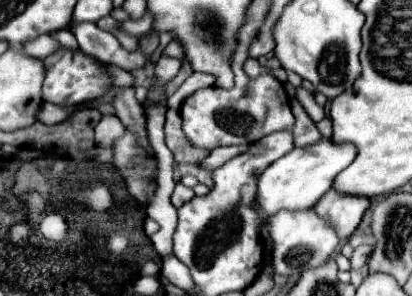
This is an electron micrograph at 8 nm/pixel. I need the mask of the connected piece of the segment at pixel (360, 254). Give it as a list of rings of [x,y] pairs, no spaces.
[[[370,245],[356,247],[356,249],[354,249],[354,253],[352,253],[352,259],[350,259],[352,269],[360,269],[360,267],[366,263],[366,259],[370,257],[370,253],[372,253],[372,247],[370,247]]]

